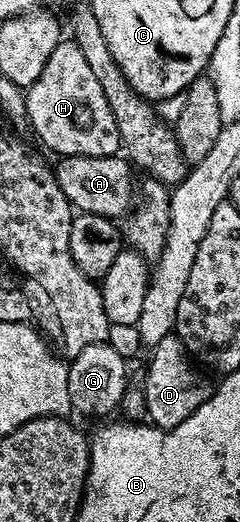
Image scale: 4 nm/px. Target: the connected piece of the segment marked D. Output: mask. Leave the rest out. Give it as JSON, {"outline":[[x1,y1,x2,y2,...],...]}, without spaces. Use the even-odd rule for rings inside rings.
{"outline":[[173,334,162,338,162,342,154,345,151,352,152,357,148,360,148,373,142,381,148,411,147,419,155,427,170,430,186,418,190,418,190,414,194,414,194,410,198,410,198,406,202,406,202,402,208,400,210,383,208,384,207,378,203,376,205,373,189,359,188,352,184,349,179,336]]}

